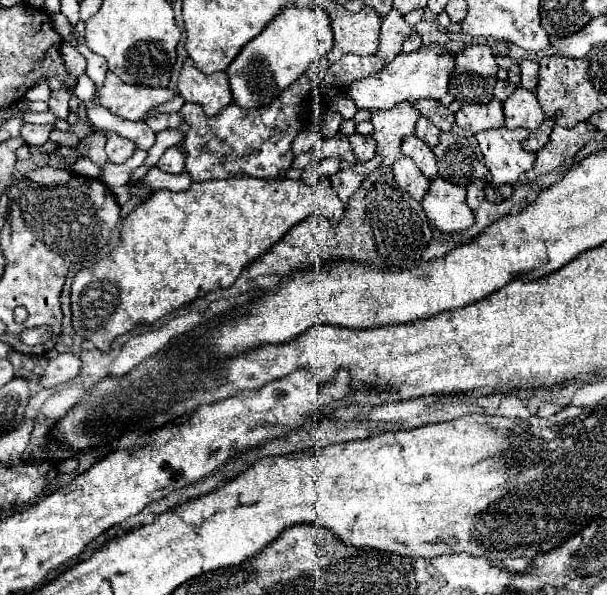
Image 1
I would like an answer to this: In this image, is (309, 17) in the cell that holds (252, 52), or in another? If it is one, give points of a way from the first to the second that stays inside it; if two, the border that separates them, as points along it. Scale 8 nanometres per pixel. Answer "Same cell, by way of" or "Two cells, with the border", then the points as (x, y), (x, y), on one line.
Same cell, by way of (292, 23)

